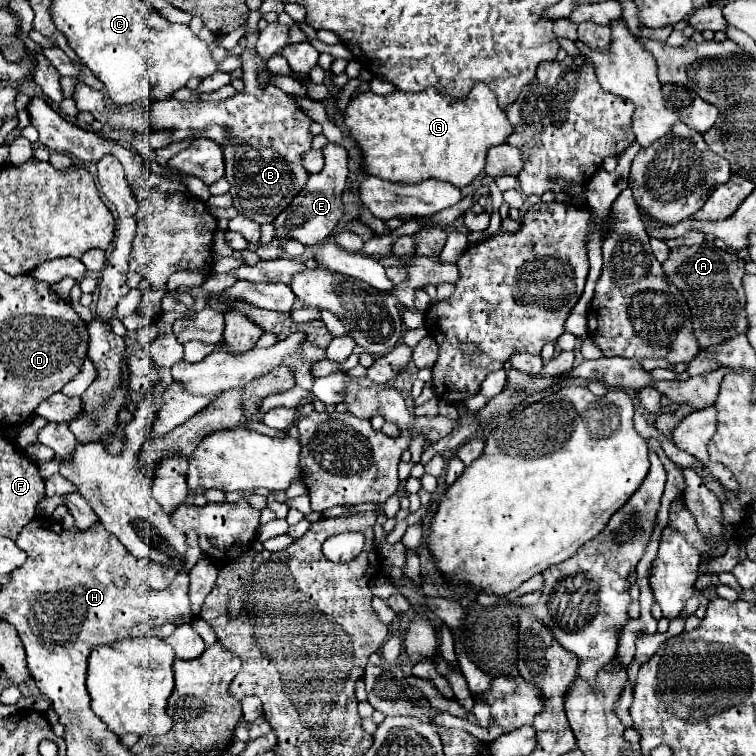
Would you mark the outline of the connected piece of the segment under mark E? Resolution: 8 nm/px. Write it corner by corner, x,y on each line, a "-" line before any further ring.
328,144
322,148
326,164
318,174
312,174
306,190
302,190
292,204
278,214
278,218
274,220
274,228
276,228
276,236
270,244
260,244
256,248
256,254
260,256
260,260
276,260
284,254
282,244
286,240
298,240
304,246
316,246
322,244
330,232
338,226
338,222
342,220
344,214
344,204
342,204
342,190
346,186
346,176
348,176
348,152
344,146
336,146
336,144

